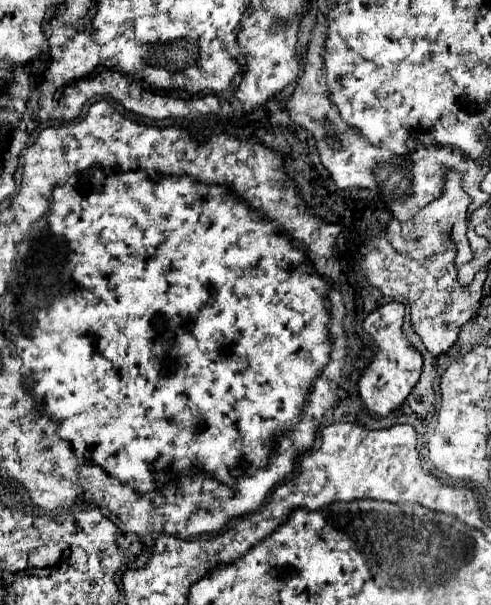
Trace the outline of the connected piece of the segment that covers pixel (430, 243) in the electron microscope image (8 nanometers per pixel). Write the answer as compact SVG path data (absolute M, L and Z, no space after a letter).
M447 172L447 184L445 184L445 190L443 190L443 196L433 200L431 204L427 204L415 218L415 230L411 232L411 238L409 242L405 242L401 236L389 236L393 246L403 252L405 256L409 258L429 258L433 254L441 254L449 248L457 250L457 256L453 260L455 268L463 266L465 262L469 262L473 258L473 252L469 248L469 242L467 242L467 206L471 204L471 198L469 194L461 188L461 176L459 172Z

